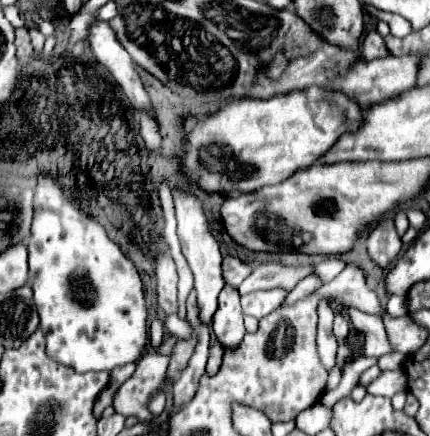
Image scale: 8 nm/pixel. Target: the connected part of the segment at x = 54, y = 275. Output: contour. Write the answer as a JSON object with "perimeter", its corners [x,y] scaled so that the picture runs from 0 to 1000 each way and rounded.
{"perimeter":[[[93,399],[79,431],[79,505],[65,546],[70,578],[70,647],[79,665],[79,693],[93,720],[93,757],[107,775],[112,817],[177,853],[200,849],[260,849],[316,830],[344,784],[330,642],[312,606],[284,583],[284,573],[251,546],[247,528],[195,491],[172,463],[163,463],[140,422],[116,399]]]}

